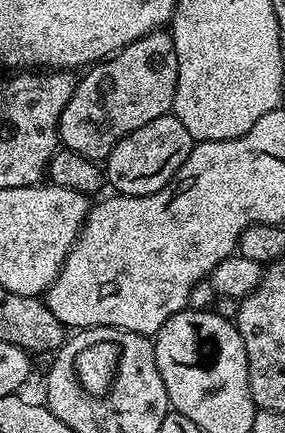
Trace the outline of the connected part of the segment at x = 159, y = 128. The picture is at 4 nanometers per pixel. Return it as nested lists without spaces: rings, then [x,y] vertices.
[[[175,114],[159,116],[146,126],[138,126],[126,134],[114,146],[106,161],[106,180],[111,191],[121,196],[145,196],[162,190],[176,177],[176,171],[192,152],[194,141],[191,134],[178,122]]]

